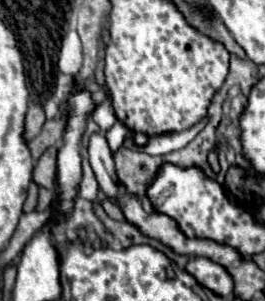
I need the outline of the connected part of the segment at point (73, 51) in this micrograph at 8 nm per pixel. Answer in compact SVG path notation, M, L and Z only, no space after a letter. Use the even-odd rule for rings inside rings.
M69 31L61 39L59 51L59 71L63 73L77 73L81 69L83 53L81 53L81 40L75 31Z

